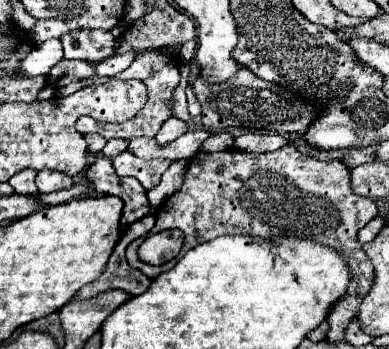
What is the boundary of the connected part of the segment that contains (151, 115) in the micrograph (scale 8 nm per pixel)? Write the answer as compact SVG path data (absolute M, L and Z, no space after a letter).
M147 49L143 53L139 53L135 57L135 61L129 65L129 69L125 69L123 73L118 74L119 79L139 79L147 85L147 105L133 117L129 119L127 123L113 123L113 125L103 125L91 117L81 117L77 119L77 131L81 135L87 135L87 133L99 133L103 135L105 139L135 139L135 137L155 137L157 131L161 129L161 125L173 117L171 113L171 107L173 107L173 93L179 85L179 79L181 79L181 71L179 71L179 61L175 59L173 53L169 51L163 51L163 49Z

